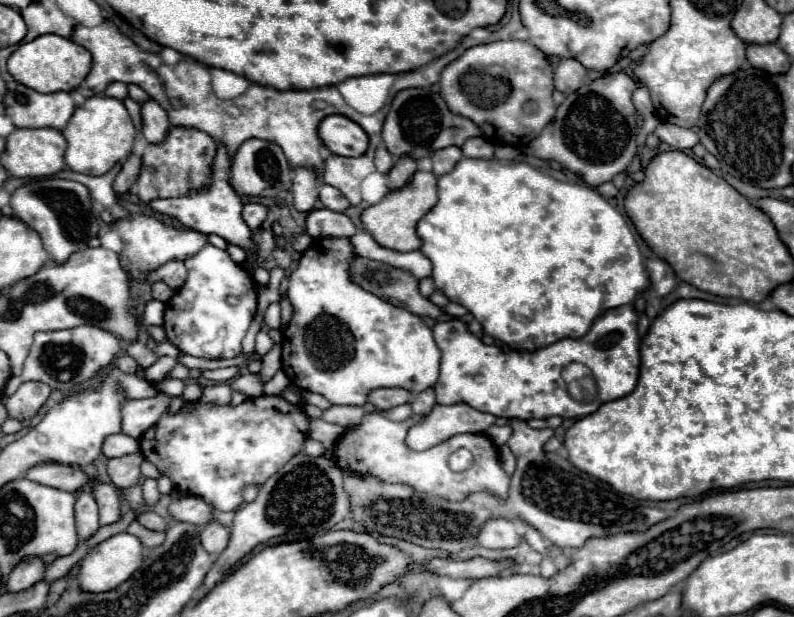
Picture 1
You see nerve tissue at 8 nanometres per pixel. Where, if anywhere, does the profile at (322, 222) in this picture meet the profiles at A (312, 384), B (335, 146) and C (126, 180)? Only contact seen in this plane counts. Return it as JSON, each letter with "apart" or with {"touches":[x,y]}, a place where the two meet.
{"A":{"touches":[332,236]},"B":"apart","C":"apart"}

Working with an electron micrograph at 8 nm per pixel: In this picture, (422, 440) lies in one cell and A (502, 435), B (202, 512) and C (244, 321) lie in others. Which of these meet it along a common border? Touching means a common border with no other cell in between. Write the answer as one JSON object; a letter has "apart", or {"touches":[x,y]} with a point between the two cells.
{"A":{"touches":[488,427]},"B":"apart","C":"apart"}

